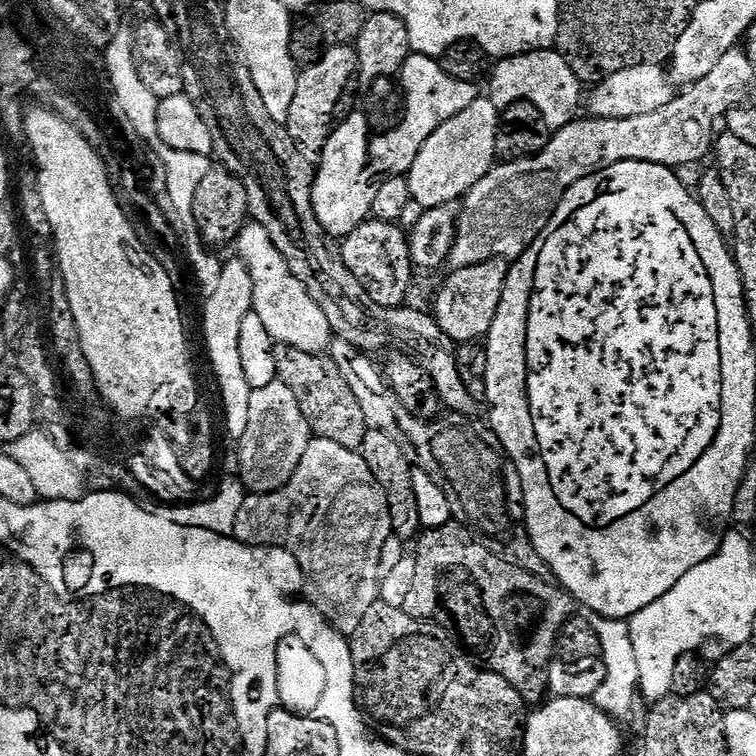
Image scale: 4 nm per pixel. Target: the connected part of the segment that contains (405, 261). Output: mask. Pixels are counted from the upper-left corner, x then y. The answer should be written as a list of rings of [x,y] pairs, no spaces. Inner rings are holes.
[[[371,218],[360,224],[350,235],[343,237],[338,255],[344,264],[358,278],[362,290],[383,308],[398,308],[405,303],[408,287],[412,284],[414,265],[408,250],[405,229],[399,223],[387,224]]]

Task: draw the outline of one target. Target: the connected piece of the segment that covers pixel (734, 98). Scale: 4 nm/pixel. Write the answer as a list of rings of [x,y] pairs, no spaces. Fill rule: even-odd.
[[[737,46],[729,50],[718,66],[696,84],[685,87],[679,94],[673,95],[671,102],[662,106],[662,110],[654,110],[654,114],[638,114],[638,118],[622,118],[621,120],[598,120],[595,118],[577,118],[565,128],[555,129],[551,133],[548,145],[536,156],[527,156],[524,160],[509,160],[497,163],[476,185],[463,197],[455,217],[456,241],[446,261],[449,269],[476,267],[491,259],[502,259],[515,262],[546,230],[554,210],[562,202],[566,190],[574,186],[582,178],[595,172],[606,170],[618,162],[654,162],[673,170],[681,170],[687,164],[696,164],[704,155],[714,148],[714,133],[718,121],[731,108],[743,105],[752,88],[754,69],[750,66],[750,58],[743,47]]]

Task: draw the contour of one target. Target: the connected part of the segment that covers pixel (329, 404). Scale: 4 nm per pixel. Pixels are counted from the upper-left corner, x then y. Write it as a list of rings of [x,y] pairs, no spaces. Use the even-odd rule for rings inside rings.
[[[276,344],[272,353],[276,359],[276,378],[294,390],[294,398],[298,398],[298,406],[302,406],[302,414],[312,428],[313,437],[359,450],[370,425],[366,410],[350,390],[343,367],[327,360],[327,355],[298,350],[285,344]]]

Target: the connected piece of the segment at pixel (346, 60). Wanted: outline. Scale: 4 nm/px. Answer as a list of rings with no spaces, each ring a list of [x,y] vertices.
[[[334,44],[323,49],[322,55],[318,62],[314,62],[314,66],[303,69],[296,77],[296,89],[294,90],[294,102],[290,105],[290,114],[288,115],[288,123],[286,125],[290,138],[302,150],[309,150],[308,148],[316,148],[315,150],[323,150],[326,142],[332,137],[332,130],[334,121],[337,119],[336,114],[326,114],[322,112],[322,116],[326,118],[318,118],[318,112],[308,112],[310,108],[320,108],[320,106],[335,106],[340,105],[341,100],[345,99],[348,88],[348,83],[351,82],[352,76],[357,75],[358,72],[358,58],[356,57],[356,50],[350,44]]]

